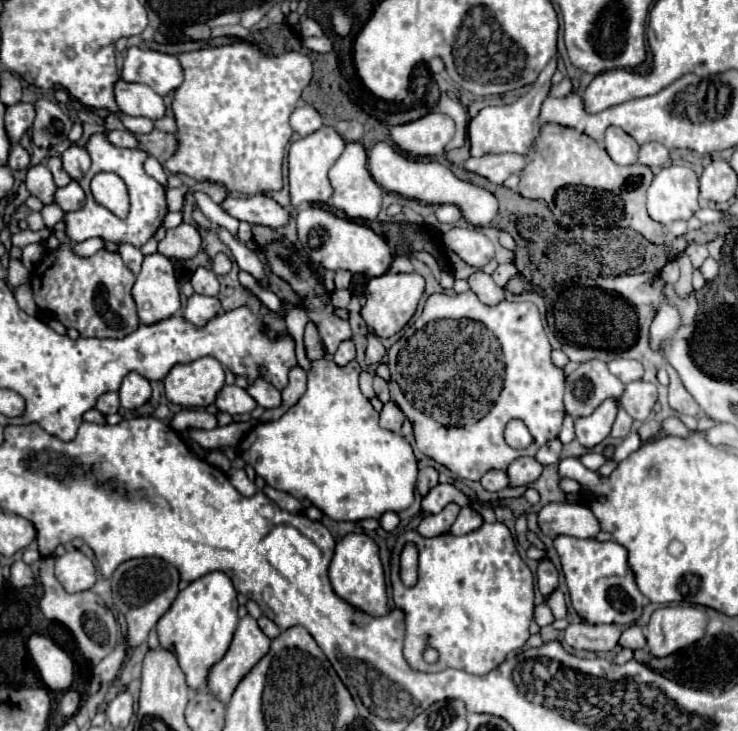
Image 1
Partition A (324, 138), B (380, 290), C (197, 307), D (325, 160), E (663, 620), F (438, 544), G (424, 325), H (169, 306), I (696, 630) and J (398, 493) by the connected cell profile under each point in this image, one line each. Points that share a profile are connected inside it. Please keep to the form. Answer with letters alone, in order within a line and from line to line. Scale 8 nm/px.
A D
B
C
E I
F
G
H
J

